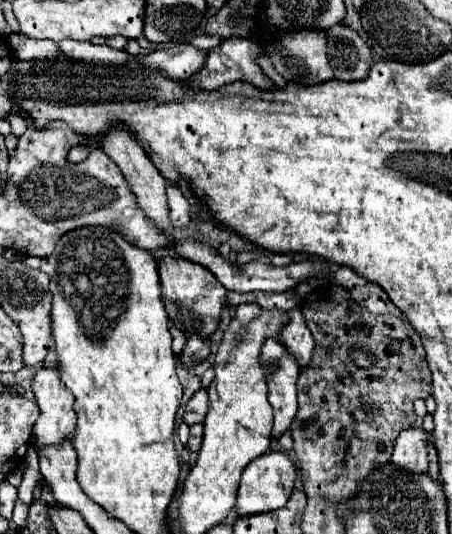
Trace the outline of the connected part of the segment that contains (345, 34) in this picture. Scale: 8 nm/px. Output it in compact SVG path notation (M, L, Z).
M339 22L327 34L327 58L337 80L361 80L367 76L371 60L371 50L365 40L347 24Z

